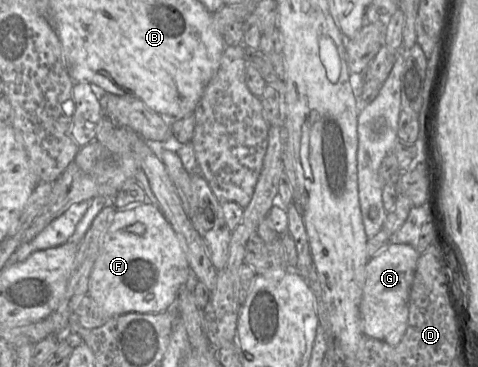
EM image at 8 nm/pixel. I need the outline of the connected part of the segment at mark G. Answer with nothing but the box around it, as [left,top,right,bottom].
[360,243,420,346]

